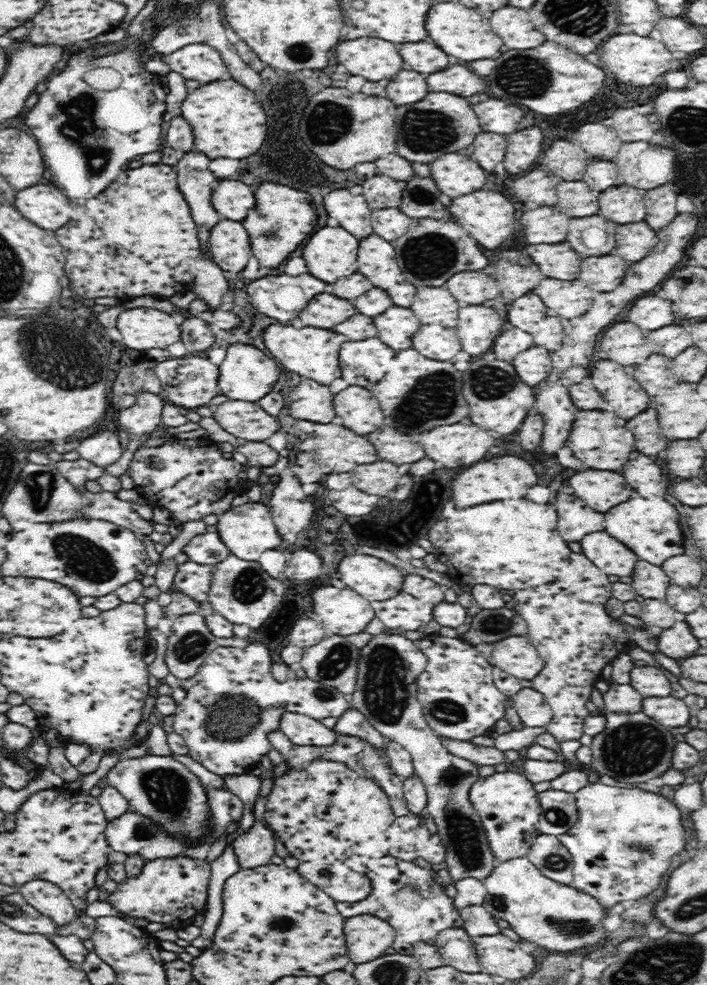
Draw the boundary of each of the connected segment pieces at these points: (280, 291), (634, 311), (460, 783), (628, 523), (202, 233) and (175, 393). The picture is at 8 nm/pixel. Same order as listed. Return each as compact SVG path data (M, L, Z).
M310 274L300 276L264 276L246 286L252 306L270 318L280 322L292 320L300 310L320 292L326 290L326 284Z
M660 294L638 298L626 312L626 316L622 316L622 320L638 324L644 332L658 330L677 322L674 318L677 317L670 300L664 299Z
M376 635L361 648L357 670L357 686L352 692L352 706L381 732L386 740L393 740L411 755L415 774L424 783L427 803L422 815L430 816L446 847L447 870L455 884L463 878L484 879L494 869L490 845L483 823L469 800L470 787L480 778L480 764L453 756L440 742L423 716L417 698L417 678L427 664L426 655L408 635Z
M634 491L628 501L616 504L604 516L605 531L647 563L661 566L671 556L684 554L685 537L678 526L678 511L662 496L642 497Z
M198 150L184 152L176 162L177 183L180 192L185 196L195 221L201 250L198 257L210 255L208 240L212 228L223 218L218 215L211 204L211 194L217 176L209 169L211 158Z
M188 355L183 358L169 358L160 361L155 369L162 383L161 395L165 402L195 410L199 406L209 406L210 400L221 394L218 384L218 366L210 363L208 357L196 358Z

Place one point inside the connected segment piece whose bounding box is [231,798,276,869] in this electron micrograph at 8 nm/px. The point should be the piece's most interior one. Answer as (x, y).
(255, 847)

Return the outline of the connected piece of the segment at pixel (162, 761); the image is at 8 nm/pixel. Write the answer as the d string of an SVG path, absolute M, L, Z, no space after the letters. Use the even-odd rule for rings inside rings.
M147 755L124 759L107 772L106 782L117 788L138 814L158 823L164 831L174 836L198 840L209 822L210 807L202 781L173 757Z

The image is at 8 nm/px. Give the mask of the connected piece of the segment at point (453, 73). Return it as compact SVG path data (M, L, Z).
M450 66L442 72L434 72L428 76L430 92L454 92L458 96L474 96L484 92L484 80L470 72L466 66Z

